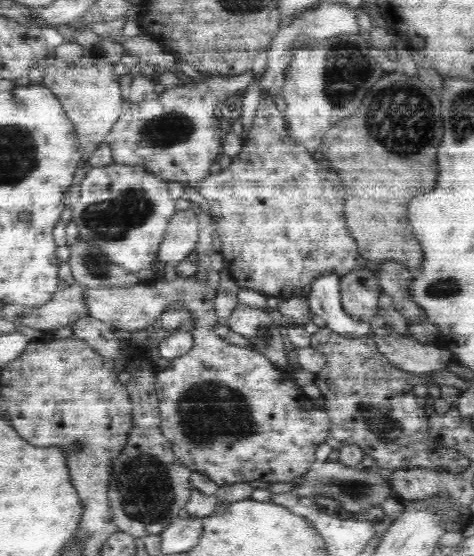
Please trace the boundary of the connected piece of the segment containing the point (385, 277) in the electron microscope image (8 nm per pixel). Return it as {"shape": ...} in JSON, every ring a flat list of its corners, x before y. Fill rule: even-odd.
{"shape":[[388,261,377,267,378,282,383,292,387,294,393,301,395,309,403,315,408,323,420,323,428,321,426,312,420,308,420,305,413,301,413,297,409,295,408,286,412,279,408,277,409,271,406,271,404,265]]}

